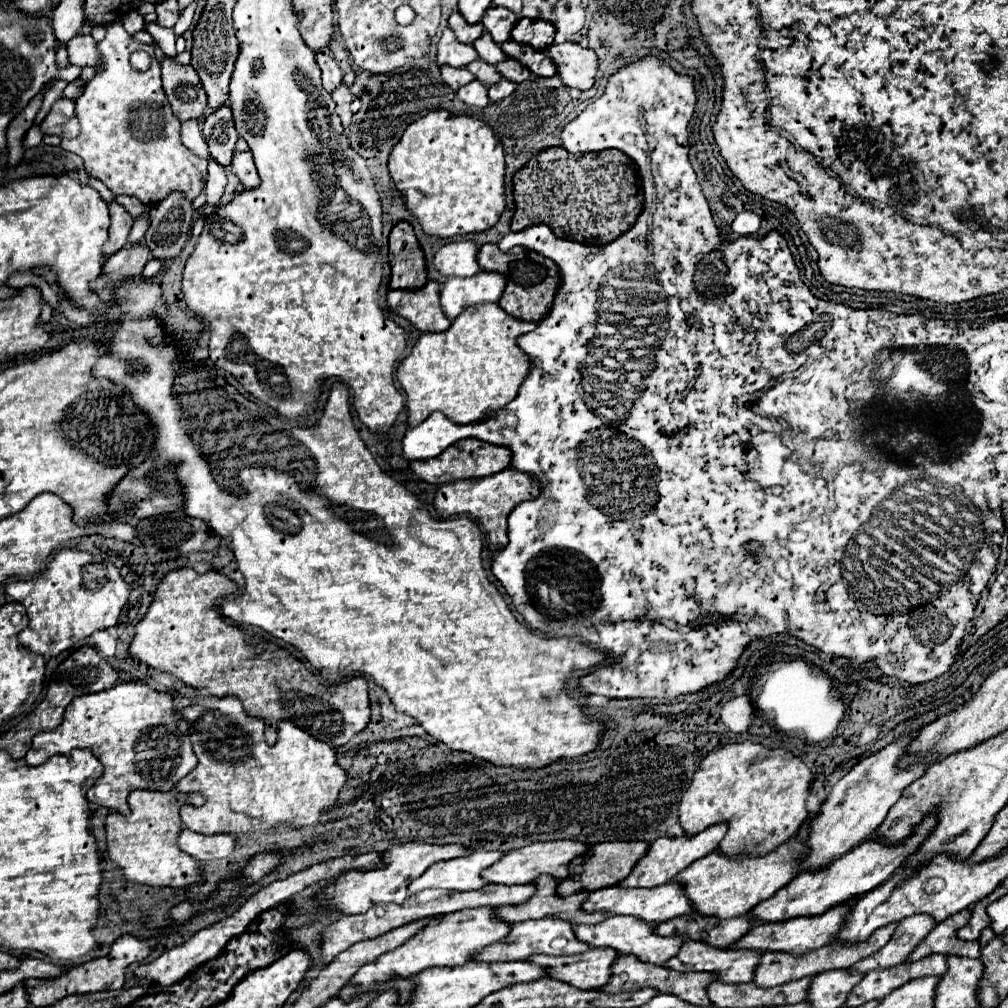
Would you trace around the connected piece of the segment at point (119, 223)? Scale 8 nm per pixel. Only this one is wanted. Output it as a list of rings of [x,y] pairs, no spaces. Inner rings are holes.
[[[109,202],[109,216],[111,216],[111,226],[109,226],[109,240],[105,242],[105,256],[117,252],[117,248],[123,248],[127,244],[127,236],[133,224],[133,216],[125,210],[125,206],[119,206],[117,202]]]

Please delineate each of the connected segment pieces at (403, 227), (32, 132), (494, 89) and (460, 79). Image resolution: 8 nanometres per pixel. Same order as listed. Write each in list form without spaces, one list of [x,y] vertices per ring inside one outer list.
[[[407,222],[393,226],[389,234],[389,264],[391,264],[391,290],[413,290],[427,282],[425,258],[413,228]]]
[[[33,124],[33,126],[25,132],[25,136],[23,136],[23,148],[33,148],[33,146],[37,146],[37,144],[41,142],[41,138],[43,138],[43,134],[41,134],[39,126]]]
[[[501,80],[497,84],[491,84],[489,92],[487,92],[489,94],[489,102],[499,102],[499,100],[507,98],[513,90],[515,90],[515,84],[509,82],[509,80]]]
[[[441,66],[441,78],[445,80],[445,84],[451,90],[459,90],[461,86],[473,82],[473,74],[467,72],[465,68],[445,68],[445,66]]]

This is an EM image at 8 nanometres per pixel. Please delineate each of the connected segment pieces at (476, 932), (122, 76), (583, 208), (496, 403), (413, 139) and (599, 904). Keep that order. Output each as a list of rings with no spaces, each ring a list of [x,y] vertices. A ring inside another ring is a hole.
[[[489,906],[453,912],[449,916],[443,916],[437,924],[429,924],[429,928],[423,928],[421,932],[417,932],[417,936],[407,940],[407,944],[403,944],[401,948],[395,948],[379,956],[375,962],[365,964],[351,978],[351,982],[341,990],[339,996],[343,1000],[351,1000],[351,996],[355,994],[355,986],[371,988],[375,982],[381,982],[381,978],[387,980],[389,976],[415,976],[431,966],[461,966],[473,958],[473,952],[479,952],[491,944],[503,942],[509,936],[511,928],[513,924],[501,920],[495,914],[495,908],[489,908]]]
[[[111,22],[107,36],[97,42],[97,74],[75,100],[81,134],[73,140],[61,140],[61,148],[83,158],[89,176],[99,178],[113,194],[135,196],[145,206],[161,202],[171,190],[181,190],[193,200],[201,192],[201,176],[207,172],[207,162],[181,142],[181,122],[171,112],[161,88],[161,68],[153,50],[149,44],[135,42],[121,22]],[[135,50],[151,54],[153,64],[147,72],[139,74],[131,68],[129,56]]]
[[[559,146],[537,152],[521,170],[515,172],[513,200],[513,232],[533,224],[547,224],[559,238],[597,246],[609,244],[627,232],[643,208],[635,164],[623,152],[601,150],[569,154]]]
[[[489,302],[465,308],[465,312],[461,312],[445,332],[423,334],[415,342],[411,354],[397,368],[397,380],[407,394],[407,426],[419,426],[435,410],[443,412],[455,424],[473,424],[509,404],[517,396],[517,390],[529,370],[529,358],[515,340],[533,328],[535,322],[521,322],[505,314],[497,302]]]
[[[445,110],[429,112],[427,116],[409,124],[409,128],[403,132],[401,140],[393,146],[393,152],[389,156],[389,176],[395,188],[403,194],[407,210],[419,220],[425,234],[439,238],[483,232],[499,220],[505,208],[503,168],[503,148],[499,150],[499,142],[493,136],[491,128],[477,118],[465,114],[451,114]]]
[[[671,880],[669,884],[663,884],[659,888],[623,888],[619,884],[599,888],[599,890],[593,890],[589,894],[583,908],[587,912],[609,910],[611,914],[625,914],[625,916],[629,914],[629,916],[637,916],[637,918],[641,918],[645,922],[653,922],[653,924],[659,924],[659,922],[665,922],[665,920],[671,920],[671,918],[685,916],[685,914],[693,912],[693,904],[685,896],[685,888],[679,882],[675,884],[675,880]]]

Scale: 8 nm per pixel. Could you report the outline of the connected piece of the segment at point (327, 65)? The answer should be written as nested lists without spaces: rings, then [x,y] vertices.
[[[315,52],[315,58],[317,58],[317,64],[323,72],[323,86],[327,92],[331,92],[333,88],[337,88],[341,84],[341,68],[337,64],[337,60],[333,58],[333,54],[329,52]]]

